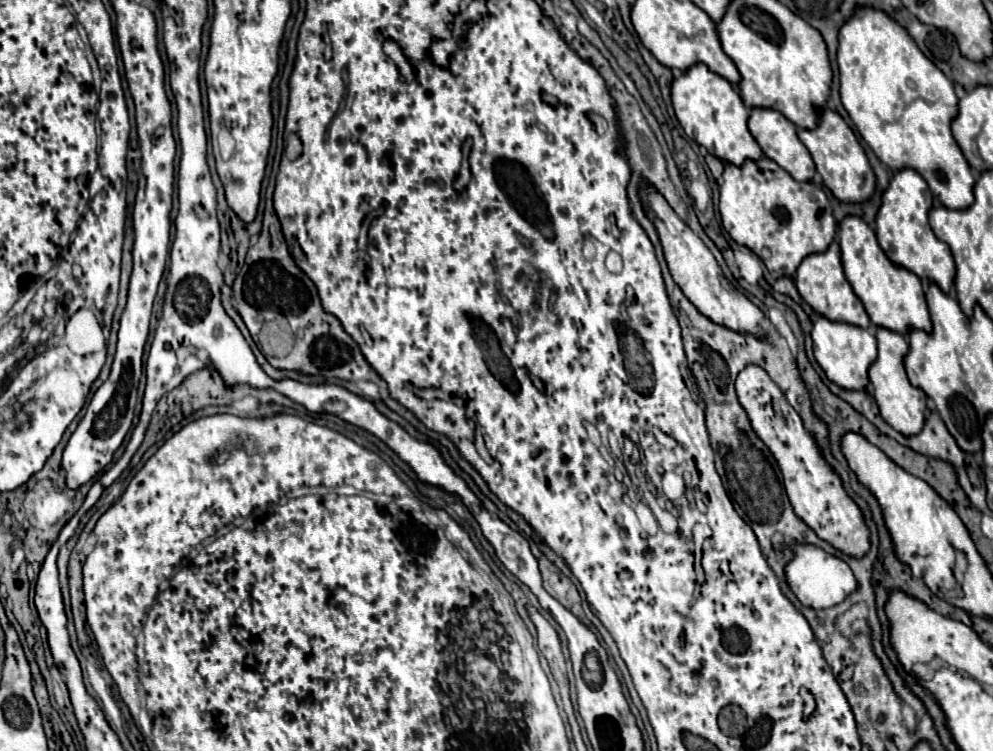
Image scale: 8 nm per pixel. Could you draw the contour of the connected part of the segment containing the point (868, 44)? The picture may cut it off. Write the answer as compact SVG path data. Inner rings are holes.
M858 9L854 17L840 29L838 47L840 67L840 97L852 123L862 139L870 145L876 157L892 171L914 169L928 183L934 197L946 209L966 209L974 203L976 177L964 159L958 143L952 137L950 125L958 115L958 97L948 77L910 41L910 35L900 25L894 25L886 13Z

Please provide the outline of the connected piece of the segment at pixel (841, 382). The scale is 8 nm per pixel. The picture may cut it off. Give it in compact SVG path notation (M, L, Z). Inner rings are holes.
M820 317L812 329L812 341L814 357L832 383L850 391L862 391L868 387L868 369L878 357L876 337L872 335L872 331L848 323L834 323Z

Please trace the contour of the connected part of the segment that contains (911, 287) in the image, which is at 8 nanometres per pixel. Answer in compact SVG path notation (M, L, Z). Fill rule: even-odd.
M846 217L840 223L840 247L846 279L856 297L862 301L872 325L896 331L900 335L906 335L910 329L920 329L926 333L932 331L922 281L912 271L890 263L890 259L882 253L874 231L860 217Z

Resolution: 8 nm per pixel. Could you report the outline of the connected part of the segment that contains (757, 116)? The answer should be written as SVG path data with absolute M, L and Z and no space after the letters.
M752 109L750 111L750 119L748 119L748 127L750 127L750 133L754 135L754 139L758 141L762 153L776 161L784 171L788 171L796 181L812 181L814 173L816 173L816 167L814 167L814 161L808 153L808 149L800 143L798 139L798 129L794 123L790 123L782 113L774 111L774 109Z

